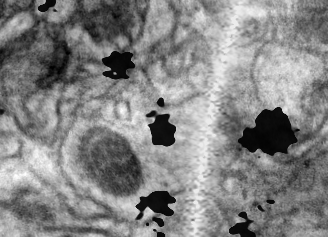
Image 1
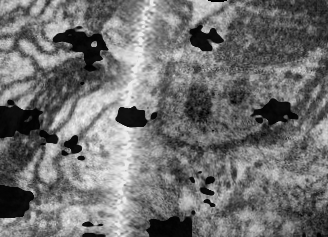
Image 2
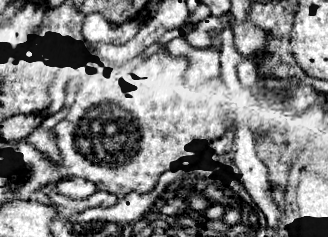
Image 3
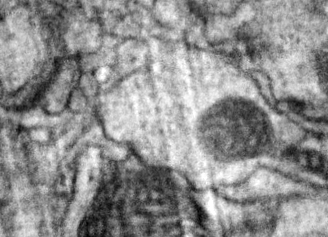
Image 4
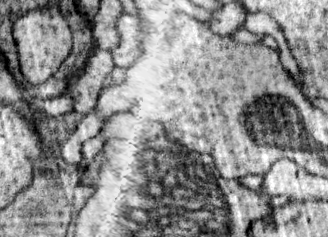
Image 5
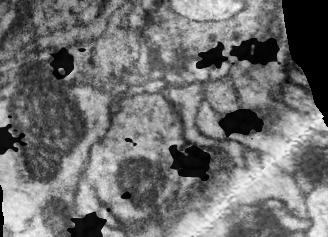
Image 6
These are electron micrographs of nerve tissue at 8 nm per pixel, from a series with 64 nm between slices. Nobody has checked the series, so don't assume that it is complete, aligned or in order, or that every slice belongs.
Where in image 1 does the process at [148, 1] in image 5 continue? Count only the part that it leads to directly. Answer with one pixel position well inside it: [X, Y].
[192, 14]

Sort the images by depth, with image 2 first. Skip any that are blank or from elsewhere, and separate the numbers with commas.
2, 6, 1, 3, 4, 5

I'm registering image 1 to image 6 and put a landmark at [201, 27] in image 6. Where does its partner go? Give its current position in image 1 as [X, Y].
[248, 95]

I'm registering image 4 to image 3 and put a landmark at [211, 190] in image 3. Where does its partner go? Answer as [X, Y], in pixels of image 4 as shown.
[132, 194]

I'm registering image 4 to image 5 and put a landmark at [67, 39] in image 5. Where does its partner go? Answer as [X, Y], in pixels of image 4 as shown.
[32, 51]

